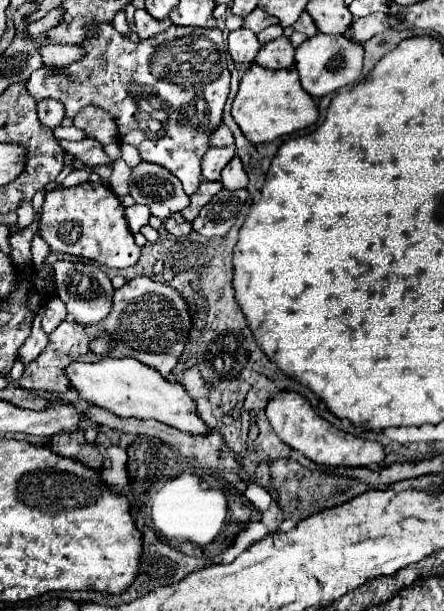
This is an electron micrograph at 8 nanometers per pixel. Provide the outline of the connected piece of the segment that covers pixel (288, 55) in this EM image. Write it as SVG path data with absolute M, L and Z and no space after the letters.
M286 36L264 44L256 56L256 64L264 68L294 68L294 46Z

